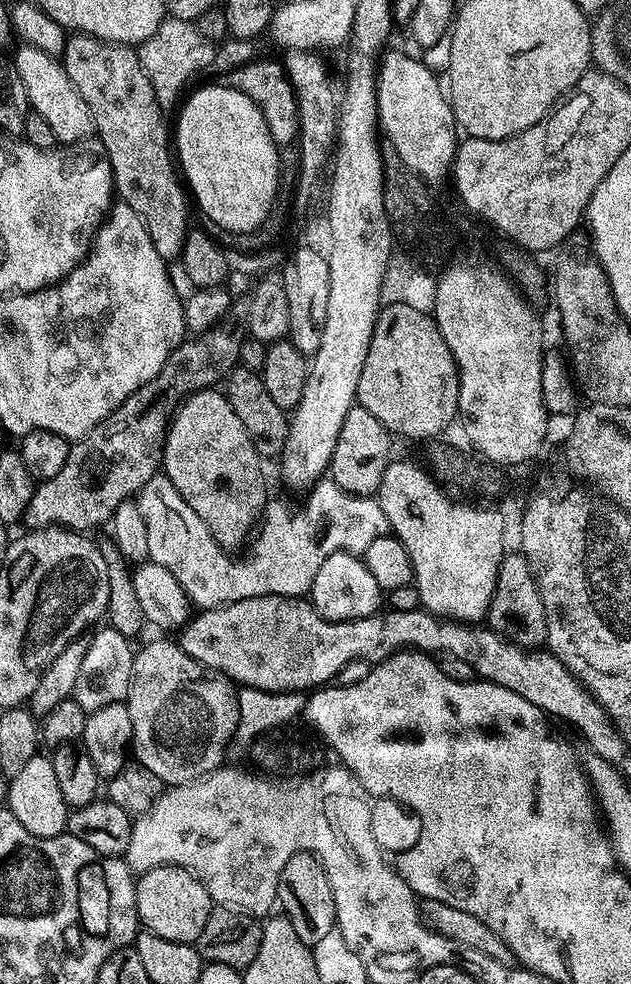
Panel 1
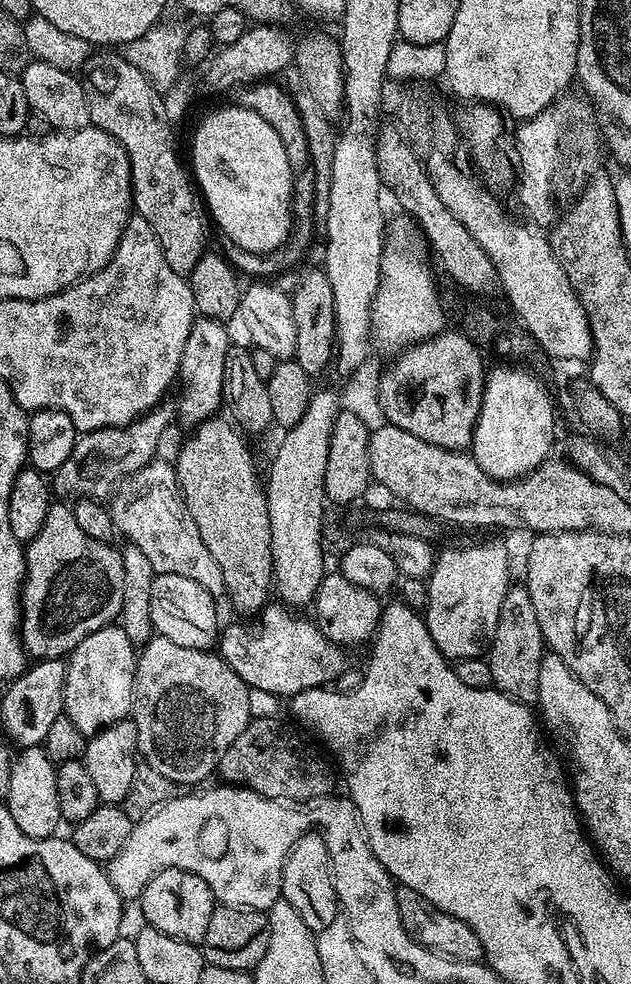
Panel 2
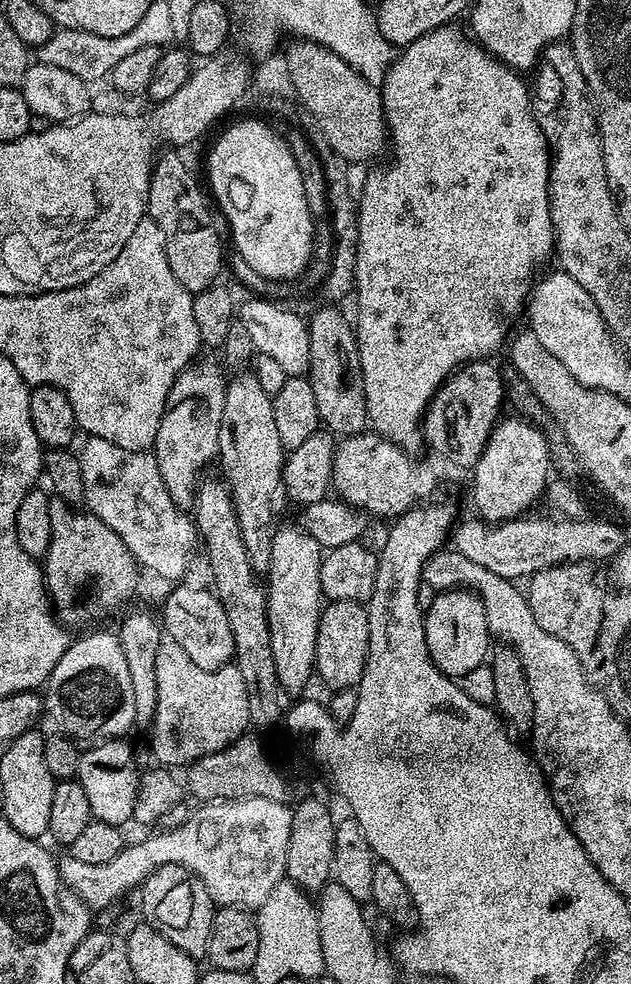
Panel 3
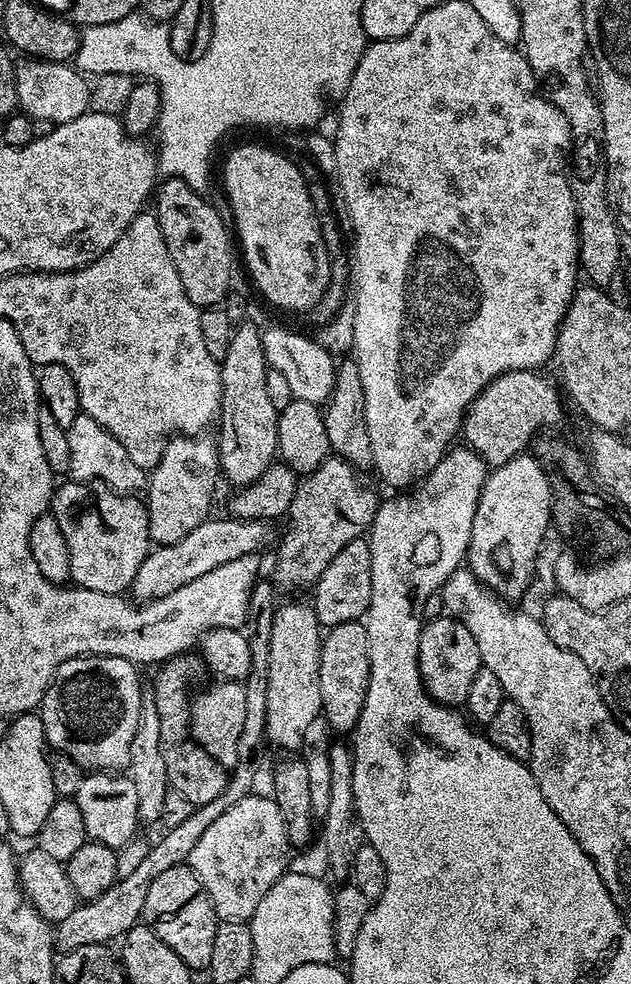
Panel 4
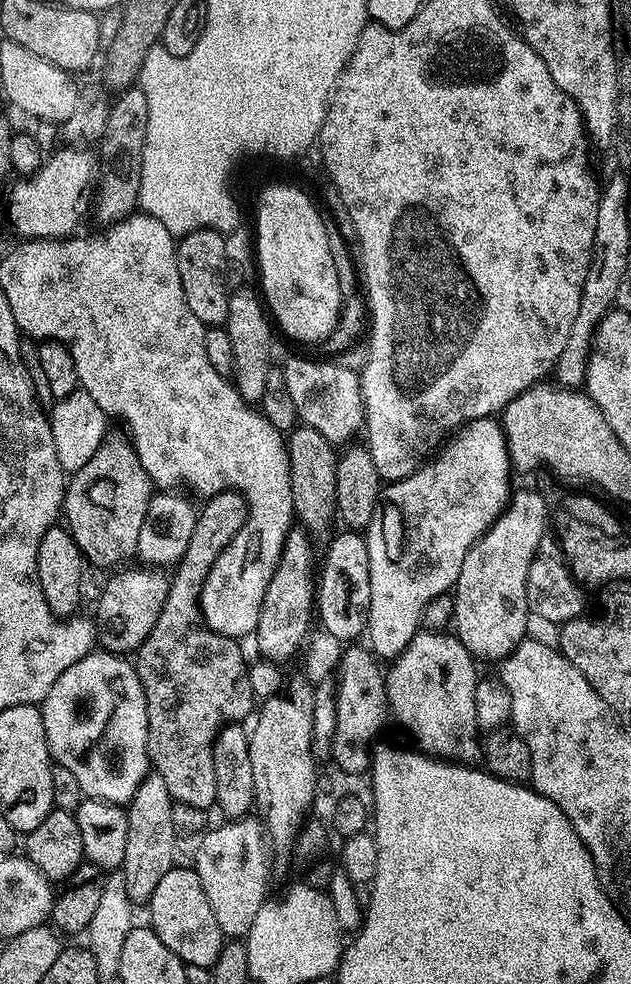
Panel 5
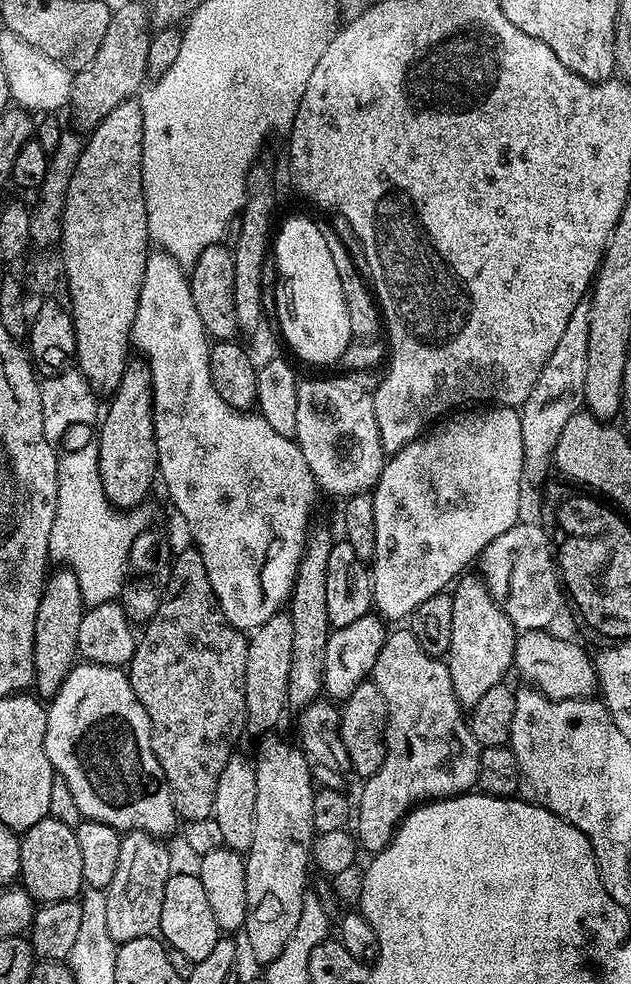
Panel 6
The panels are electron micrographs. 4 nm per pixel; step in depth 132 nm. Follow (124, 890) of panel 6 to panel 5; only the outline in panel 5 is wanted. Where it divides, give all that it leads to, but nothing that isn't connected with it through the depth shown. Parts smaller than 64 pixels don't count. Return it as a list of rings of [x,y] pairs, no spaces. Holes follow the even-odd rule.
[[[154,770],[138,786],[134,798],[128,801],[128,829],[126,830],[126,858],[123,873],[126,878],[126,894],[133,905],[147,905],[154,894],[162,874],[169,872],[177,863],[176,843],[178,837],[174,830],[174,822],[170,818],[170,810],[174,801],[170,790],[166,790],[166,782]]]

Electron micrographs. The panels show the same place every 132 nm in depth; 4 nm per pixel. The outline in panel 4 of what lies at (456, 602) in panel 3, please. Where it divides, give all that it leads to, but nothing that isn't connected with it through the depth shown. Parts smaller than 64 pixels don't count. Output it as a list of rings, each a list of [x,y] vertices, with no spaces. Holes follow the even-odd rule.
[[[442,615],[436,620],[427,621],[420,629],[418,642],[418,670],[425,690],[439,704],[463,706],[466,694],[470,694],[470,681],[481,668],[478,642],[470,635],[470,630],[461,620],[450,615]]]

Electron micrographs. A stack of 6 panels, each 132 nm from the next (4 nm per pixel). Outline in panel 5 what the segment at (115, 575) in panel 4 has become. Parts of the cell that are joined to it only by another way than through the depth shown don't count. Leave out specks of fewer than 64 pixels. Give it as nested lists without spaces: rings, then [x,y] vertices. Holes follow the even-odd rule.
[[[109,431],[102,446],[98,446],[94,458],[90,458],[90,462],[86,462],[86,466],[82,466],[77,472],[71,473],[64,490],[62,509],[63,519],[68,519],[66,527],[71,532],[74,542],[78,542],[85,561],[89,565],[97,564],[100,568],[108,568],[107,570],[115,569],[136,556],[138,533],[142,530],[142,522],[146,522],[146,510],[154,495],[150,474],[146,474],[142,462],[138,462],[138,454],[131,439],[123,431],[120,432]]]

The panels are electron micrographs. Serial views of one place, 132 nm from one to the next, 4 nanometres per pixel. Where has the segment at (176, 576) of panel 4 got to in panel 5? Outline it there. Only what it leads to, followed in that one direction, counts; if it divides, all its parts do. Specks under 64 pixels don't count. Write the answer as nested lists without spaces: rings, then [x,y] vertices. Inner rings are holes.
[[[132,566],[121,567],[109,575],[113,576],[105,582],[104,589],[96,600],[94,623],[99,647],[105,652],[135,653],[150,634],[150,630],[154,630],[154,622],[158,622],[158,614],[162,614],[162,606],[166,602],[170,581],[167,571],[155,566],[128,567]]]

